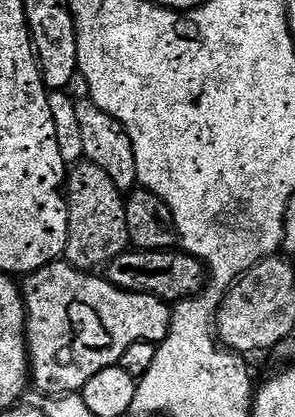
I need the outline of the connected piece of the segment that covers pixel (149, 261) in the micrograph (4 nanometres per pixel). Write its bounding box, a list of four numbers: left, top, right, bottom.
[106,250,208,304]

